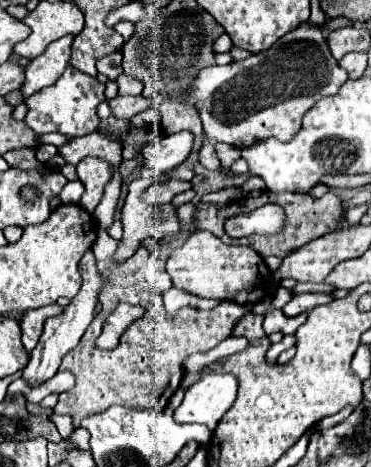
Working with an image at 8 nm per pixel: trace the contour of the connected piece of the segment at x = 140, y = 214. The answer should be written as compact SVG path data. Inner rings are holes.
M135 179L129 183L129 193L125 199L125 205L121 209L121 223L123 223L123 237L119 241L117 251L113 253L113 261L121 263L129 259L139 245L153 237L153 239L163 239L179 229L177 223L177 211L173 205L163 205L167 209L167 219L165 223L157 223L153 217L153 205L145 205L141 201L141 193L151 185L149 179Z

